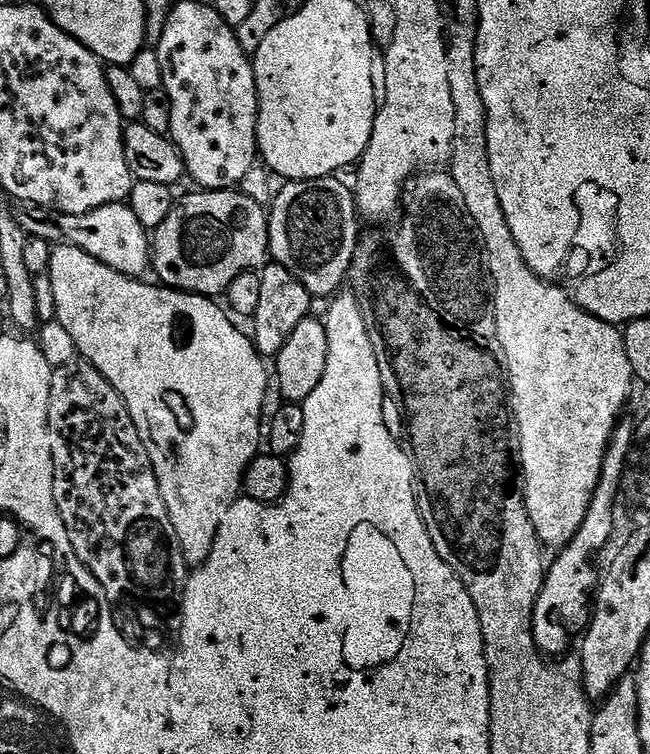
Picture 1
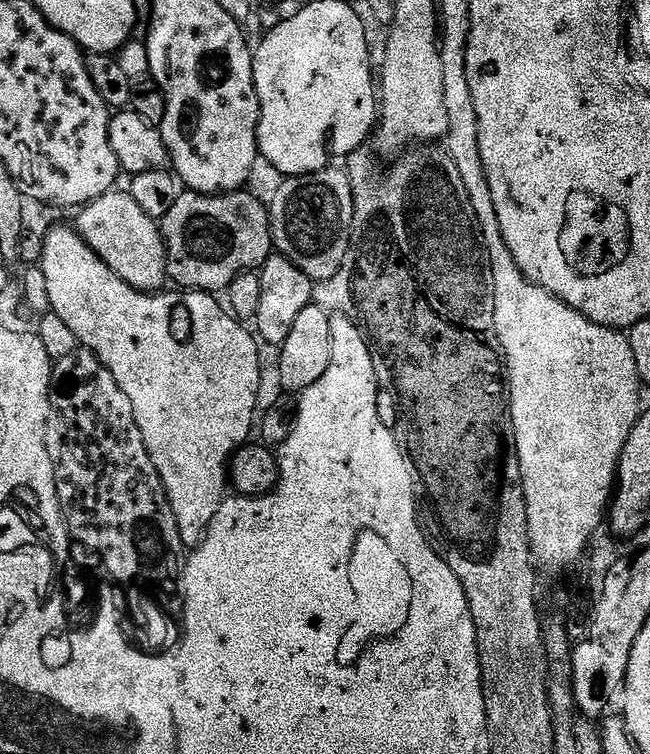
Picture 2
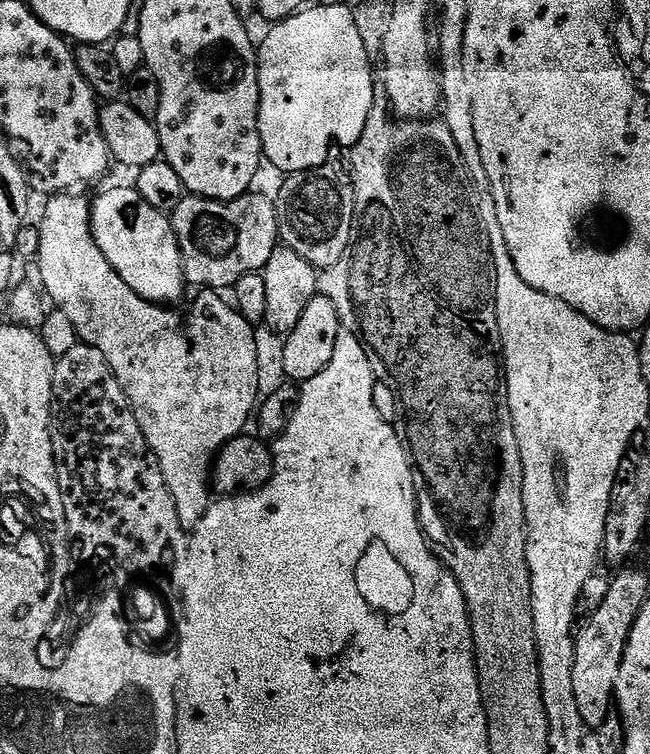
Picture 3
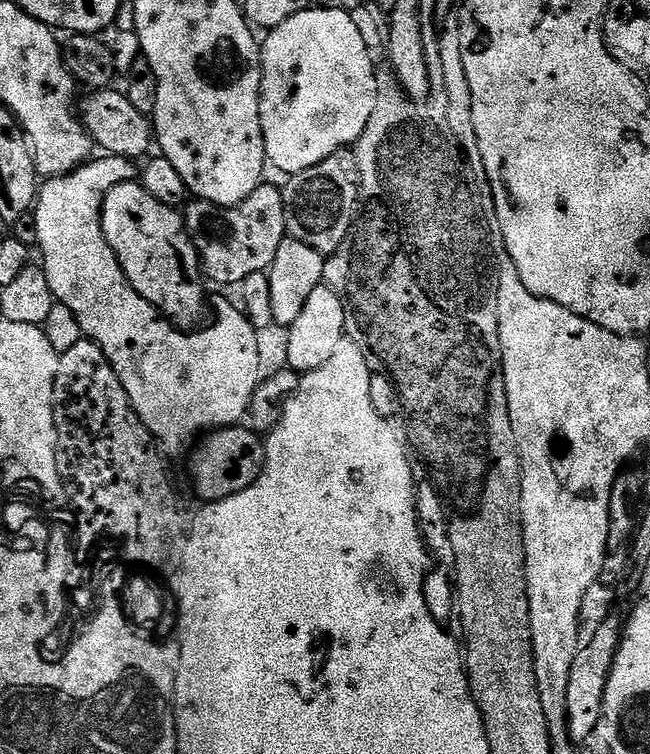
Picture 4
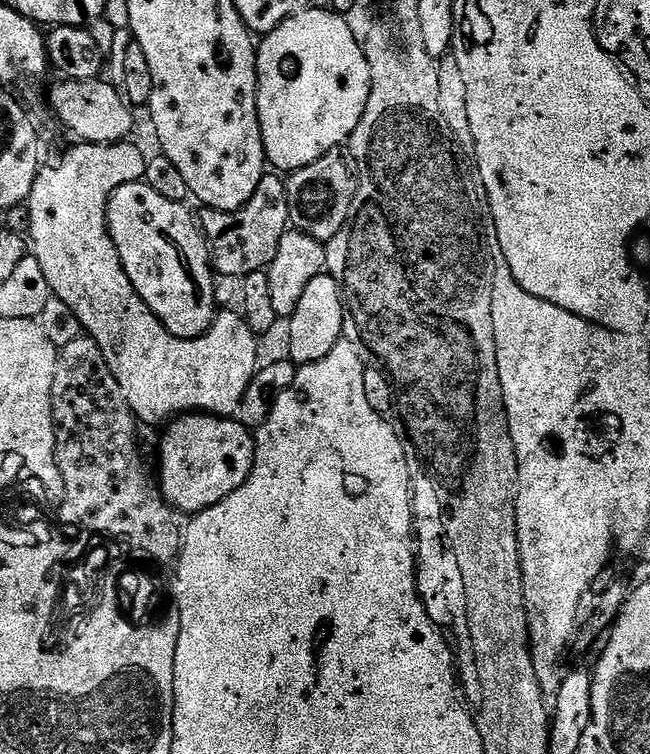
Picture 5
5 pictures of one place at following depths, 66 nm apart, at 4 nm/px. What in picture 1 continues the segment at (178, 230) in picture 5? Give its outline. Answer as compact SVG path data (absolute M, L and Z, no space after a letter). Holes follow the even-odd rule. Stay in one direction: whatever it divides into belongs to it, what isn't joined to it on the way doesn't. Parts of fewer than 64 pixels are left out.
M127 203L107 204L81 216L70 216L67 217L66 223L68 232L72 235L69 236L71 243L96 260L101 260L114 271L133 278L143 277L143 272L149 271L152 262L150 232L144 228L133 208Z

